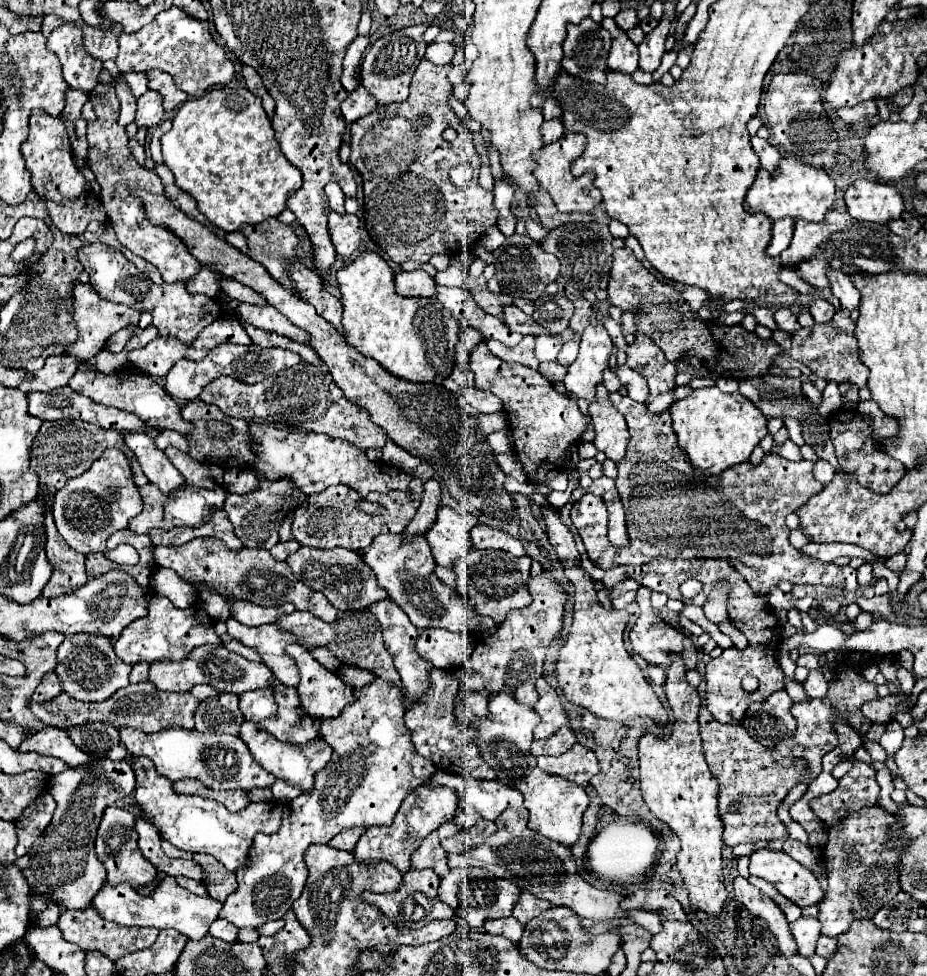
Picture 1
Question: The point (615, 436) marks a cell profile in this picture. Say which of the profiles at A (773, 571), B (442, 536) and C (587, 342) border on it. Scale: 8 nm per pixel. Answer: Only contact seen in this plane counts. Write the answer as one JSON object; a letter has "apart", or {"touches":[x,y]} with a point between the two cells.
{"A":{"touches":[626,423]},"B":"apart","C":{"touches":[595,392]}}

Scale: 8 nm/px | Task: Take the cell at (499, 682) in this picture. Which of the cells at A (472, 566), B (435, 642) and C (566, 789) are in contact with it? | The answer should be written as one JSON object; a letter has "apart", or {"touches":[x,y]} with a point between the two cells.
{"A":{"touches":[520,607]},"B":{"touches":[470,654]},"C":{"touches":[488,704]}}

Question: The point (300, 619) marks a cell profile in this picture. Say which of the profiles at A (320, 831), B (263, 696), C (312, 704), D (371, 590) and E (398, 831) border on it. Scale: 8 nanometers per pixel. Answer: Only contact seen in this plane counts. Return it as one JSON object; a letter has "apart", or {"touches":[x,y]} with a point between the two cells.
{"A":{"touches":[394,687]},"B":"apart","C":{"touches":[304,645]},"D":{"touches":[353,610]},"E":"apart"}

